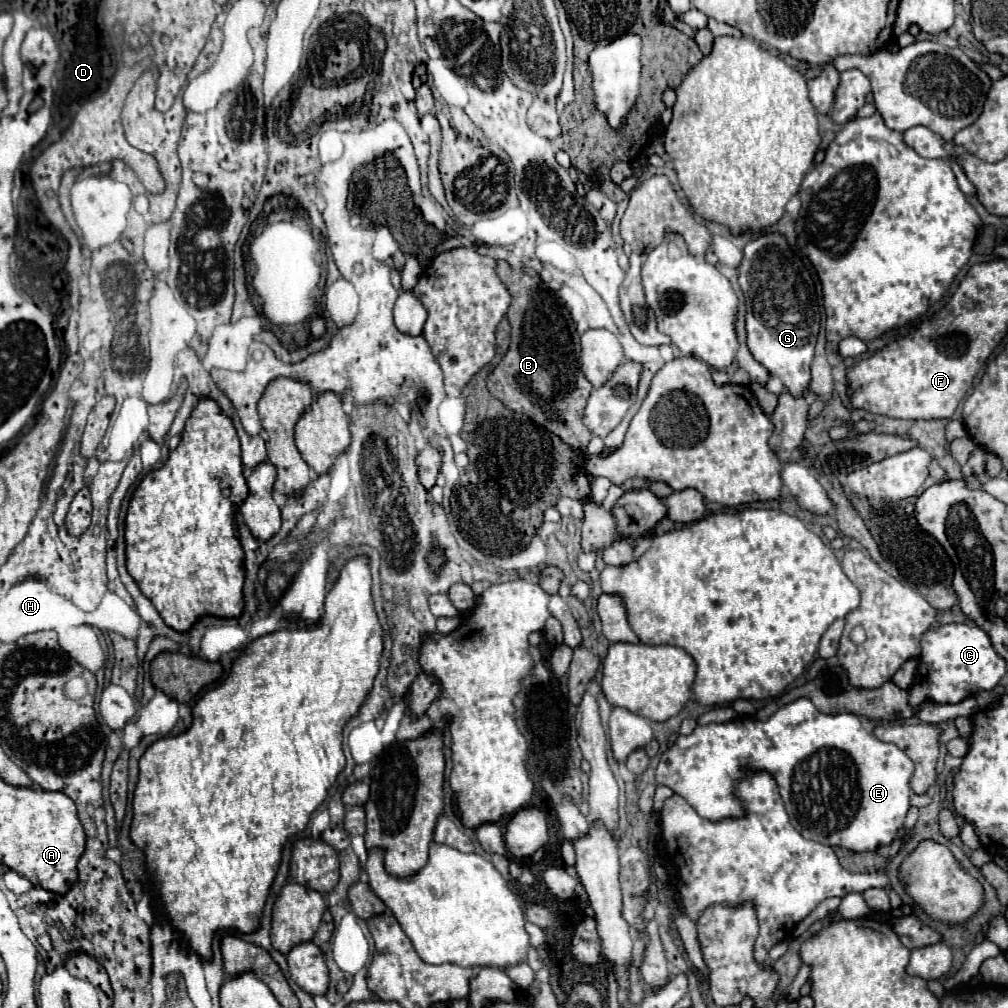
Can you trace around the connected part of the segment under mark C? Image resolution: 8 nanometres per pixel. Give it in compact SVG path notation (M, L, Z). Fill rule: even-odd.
M943 624L937 630L925 632L921 638L921 658L913 686L909 690L911 704L933 700L939 704L957 704L965 696L981 690L991 690L1005 674L1005 660L993 650L985 630L971 624Z

